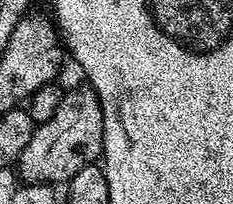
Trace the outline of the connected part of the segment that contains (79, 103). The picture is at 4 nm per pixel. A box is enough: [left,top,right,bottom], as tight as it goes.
[16,86,104,186]

